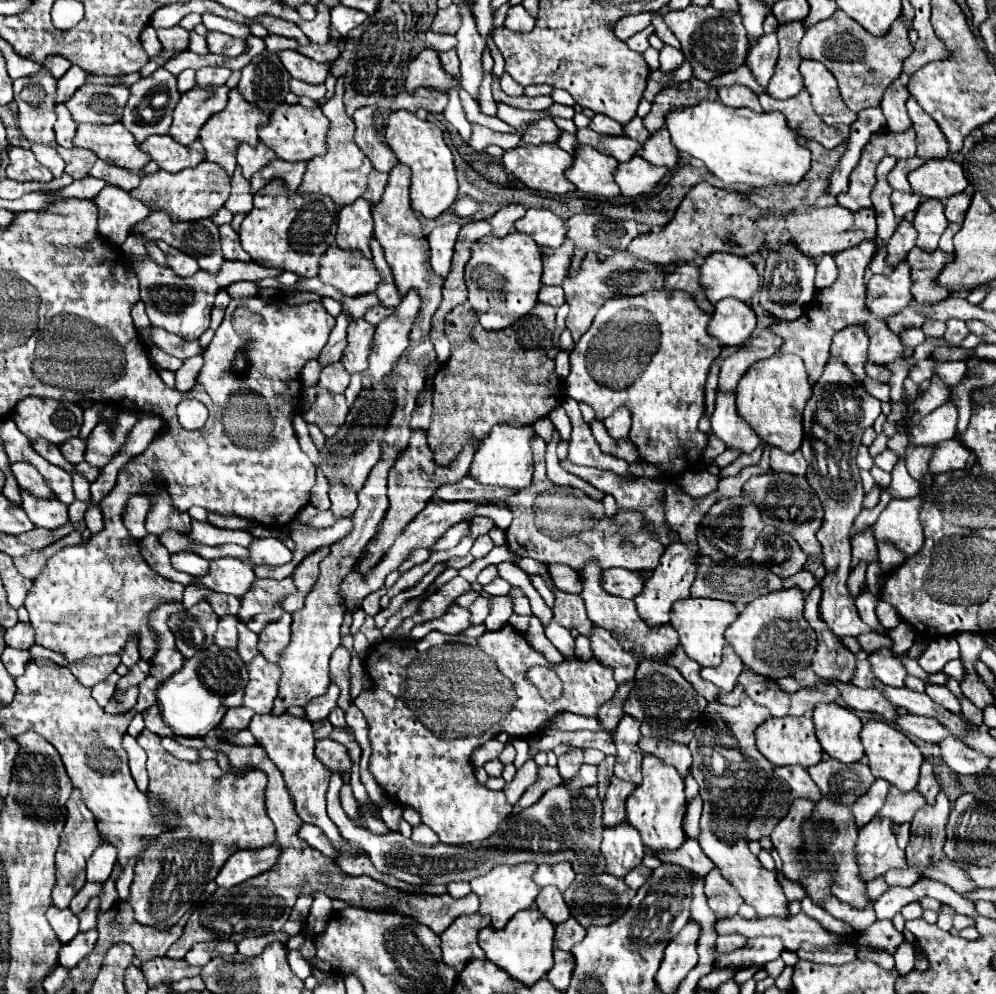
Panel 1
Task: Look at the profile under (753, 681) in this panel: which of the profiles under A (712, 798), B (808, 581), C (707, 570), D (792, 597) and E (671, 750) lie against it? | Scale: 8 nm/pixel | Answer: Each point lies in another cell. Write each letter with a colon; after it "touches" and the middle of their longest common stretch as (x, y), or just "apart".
A: touches (758, 704)
B: apart
C: apart
D: touches (762, 675)
E: apart

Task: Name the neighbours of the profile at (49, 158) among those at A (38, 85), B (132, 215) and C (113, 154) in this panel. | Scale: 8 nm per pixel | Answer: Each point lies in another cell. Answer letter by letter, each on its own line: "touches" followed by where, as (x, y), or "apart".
A: touches (42, 144)
B: apart
C: apart

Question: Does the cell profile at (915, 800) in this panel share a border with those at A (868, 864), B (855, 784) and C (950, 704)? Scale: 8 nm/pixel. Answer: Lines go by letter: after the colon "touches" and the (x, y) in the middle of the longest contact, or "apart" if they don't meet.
A: touches (885, 819)
B: apart
C: apart

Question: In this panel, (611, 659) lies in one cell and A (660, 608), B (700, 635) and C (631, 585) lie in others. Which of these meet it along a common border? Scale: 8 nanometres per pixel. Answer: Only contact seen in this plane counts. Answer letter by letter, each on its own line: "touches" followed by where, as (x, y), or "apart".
A: apart
B: apart
C: apart

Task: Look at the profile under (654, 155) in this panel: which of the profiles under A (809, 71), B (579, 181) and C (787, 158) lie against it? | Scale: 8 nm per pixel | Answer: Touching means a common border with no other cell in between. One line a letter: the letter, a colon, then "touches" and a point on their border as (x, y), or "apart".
A: apart
B: apart
C: touches (671, 139)

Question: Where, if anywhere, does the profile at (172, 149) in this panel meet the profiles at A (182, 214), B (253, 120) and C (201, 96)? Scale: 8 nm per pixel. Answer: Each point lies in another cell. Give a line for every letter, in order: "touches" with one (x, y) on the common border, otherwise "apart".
A: touches (182, 169)
B: touches (203, 148)
C: touches (180, 142)

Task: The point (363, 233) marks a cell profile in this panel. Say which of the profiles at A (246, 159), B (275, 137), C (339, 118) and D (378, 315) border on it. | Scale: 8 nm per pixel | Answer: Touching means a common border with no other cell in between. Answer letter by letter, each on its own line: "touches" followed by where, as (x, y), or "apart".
A: apart
B: apart
C: touches (350, 203)
D: apart

